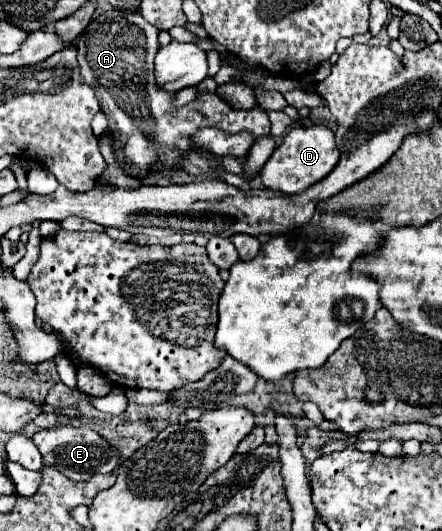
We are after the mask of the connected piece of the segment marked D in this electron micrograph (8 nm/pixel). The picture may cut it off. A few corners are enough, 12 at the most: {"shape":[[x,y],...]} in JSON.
{"shape":[[296,126],[260,170],[298,194],[326,178],[340,150],[328,126]]}

